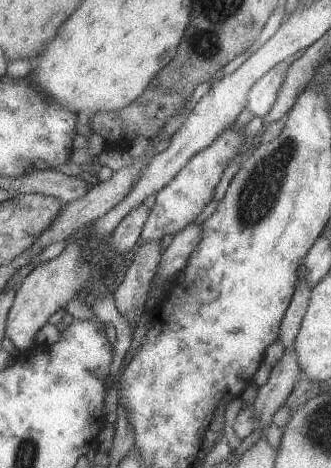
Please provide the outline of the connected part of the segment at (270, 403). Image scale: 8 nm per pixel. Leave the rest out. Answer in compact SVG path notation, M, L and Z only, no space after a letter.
M291 345L278 363L272 366L266 384L258 388L253 406L261 427L267 428L271 424L273 414L286 402L301 375L300 366L295 358L294 345Z

